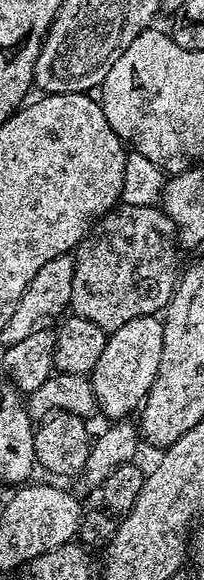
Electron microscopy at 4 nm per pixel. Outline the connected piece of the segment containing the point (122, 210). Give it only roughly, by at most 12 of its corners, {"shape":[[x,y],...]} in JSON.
{"shape":[[116,207],[74,249],[70,311],[108,334],[162,313],[180,267],[162,207]]}

